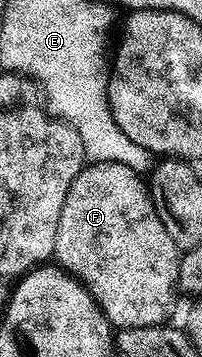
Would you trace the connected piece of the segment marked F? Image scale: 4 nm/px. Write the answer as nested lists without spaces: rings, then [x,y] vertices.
[[[90,163],[83,166],[76,181],[72,181],[72,189],[68,189],[68,197],[64,197],[64,209],[60,209],[53,258],[57,266],[82,280],[111,327],[156,327],[169,320],[166,318],[178,285],[180,248],[168,237],[164,221],[160,221],[160,213],[156,213],[156,205],[152,205],[147,180],[139,172],[128,169],[128,165]]]

